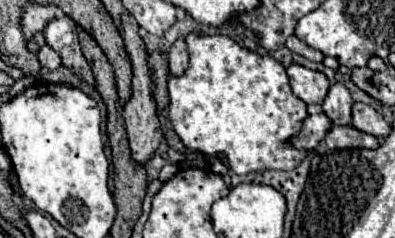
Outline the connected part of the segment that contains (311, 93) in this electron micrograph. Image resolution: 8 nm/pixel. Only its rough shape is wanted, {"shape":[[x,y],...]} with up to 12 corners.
{"shape":[[291,63],[287,75],[301,101],[323,103],[329,79]]}

